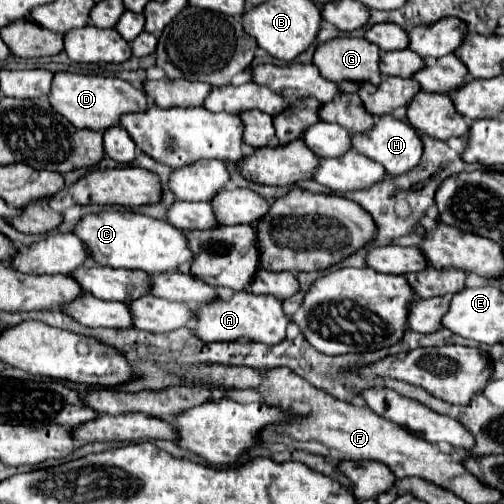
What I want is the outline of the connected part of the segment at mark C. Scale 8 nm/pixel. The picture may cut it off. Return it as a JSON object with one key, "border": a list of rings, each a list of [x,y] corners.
{"border":[[[100,212],[88,214],[78,222],[74,234],[86,244],[94,262],[112,268],[144,270],[148,274],[178,270],[182,264],[192,260],[188,238],[184,230],[174,228],[166,220],[156,220],[134,212]]]}

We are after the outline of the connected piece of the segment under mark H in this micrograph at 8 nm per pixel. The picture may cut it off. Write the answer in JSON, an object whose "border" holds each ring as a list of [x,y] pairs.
{"border":[[[382,116],[372,130],[364,134],[352,134],[352,146],[356,146],[360,154],[380,162],[390,176],[402,176],[404,172],[412,172],[412,168],[420,164],[424,152],[424,144],[418,132],[408,122],[400,122],[394,116]]]}

